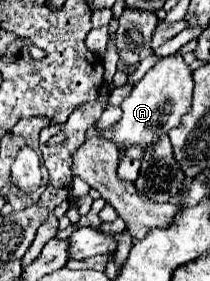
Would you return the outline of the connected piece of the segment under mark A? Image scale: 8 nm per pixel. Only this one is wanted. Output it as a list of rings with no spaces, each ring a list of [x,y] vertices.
[[[170,55],[156,61],[156,65],[138,81],[130,95],[122,101],[122,119],[102,131],[104,139],[114,141],[118,147],[146,147],[156,141],[160,135],[168,133],[170,129],[178,127],[180,117],[190,109],[190,95],[192,95],[192,69],[184,63],[182,55]]]

